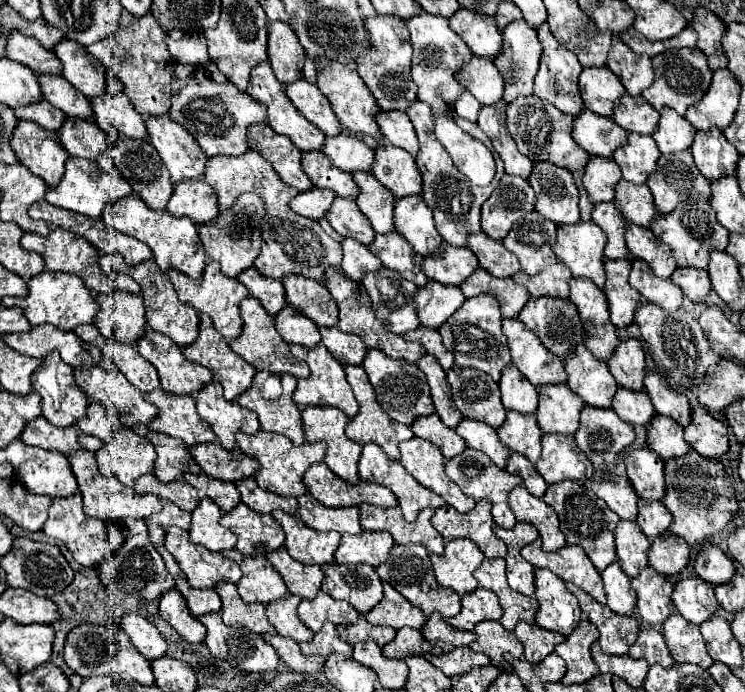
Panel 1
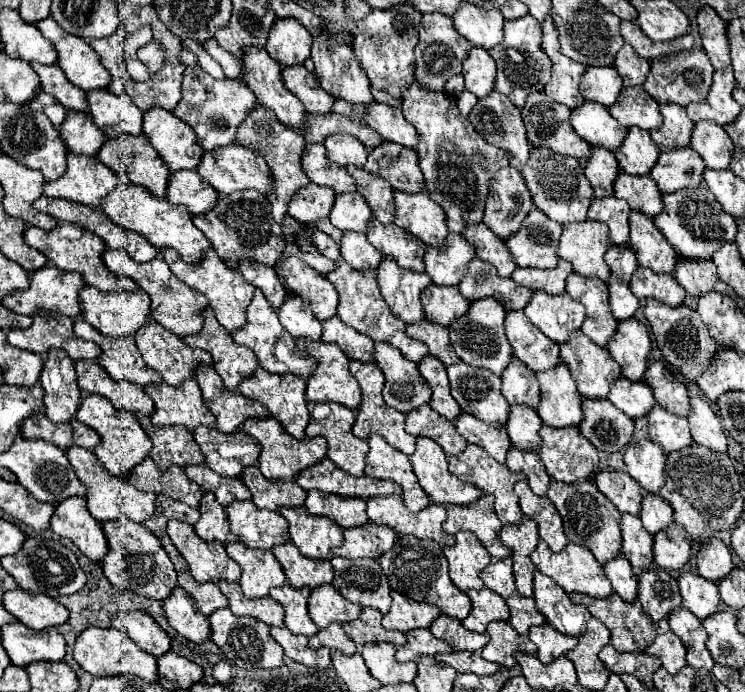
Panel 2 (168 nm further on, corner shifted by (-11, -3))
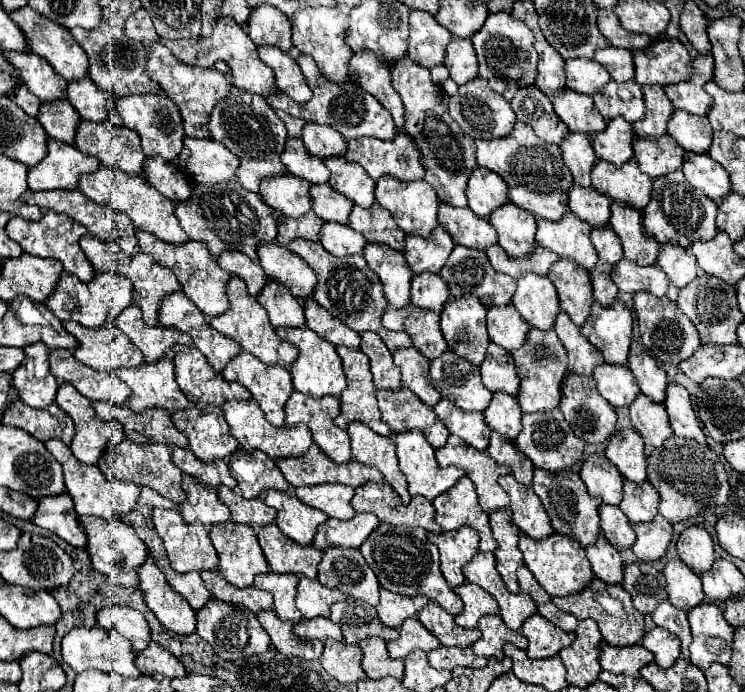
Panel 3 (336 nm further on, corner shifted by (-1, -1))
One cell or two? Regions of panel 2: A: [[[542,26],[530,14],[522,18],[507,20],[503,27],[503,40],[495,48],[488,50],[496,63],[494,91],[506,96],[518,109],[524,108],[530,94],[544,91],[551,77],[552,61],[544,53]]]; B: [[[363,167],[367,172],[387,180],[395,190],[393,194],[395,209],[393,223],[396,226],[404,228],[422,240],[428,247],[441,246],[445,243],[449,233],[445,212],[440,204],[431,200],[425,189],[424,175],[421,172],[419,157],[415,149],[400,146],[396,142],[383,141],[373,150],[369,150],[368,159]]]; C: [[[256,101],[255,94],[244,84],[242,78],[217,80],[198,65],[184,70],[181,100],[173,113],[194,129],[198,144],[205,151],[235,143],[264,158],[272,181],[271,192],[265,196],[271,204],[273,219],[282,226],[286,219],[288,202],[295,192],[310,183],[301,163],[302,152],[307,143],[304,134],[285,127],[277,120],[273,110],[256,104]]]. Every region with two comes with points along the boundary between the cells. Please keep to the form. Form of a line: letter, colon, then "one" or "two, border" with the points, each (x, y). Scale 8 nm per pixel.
A: one
B: two, border (425, 190), (411, 194), (405, 191), (395, 191)
C: two, border (256, 104), (239, 123), (235, 131), (235, 143)

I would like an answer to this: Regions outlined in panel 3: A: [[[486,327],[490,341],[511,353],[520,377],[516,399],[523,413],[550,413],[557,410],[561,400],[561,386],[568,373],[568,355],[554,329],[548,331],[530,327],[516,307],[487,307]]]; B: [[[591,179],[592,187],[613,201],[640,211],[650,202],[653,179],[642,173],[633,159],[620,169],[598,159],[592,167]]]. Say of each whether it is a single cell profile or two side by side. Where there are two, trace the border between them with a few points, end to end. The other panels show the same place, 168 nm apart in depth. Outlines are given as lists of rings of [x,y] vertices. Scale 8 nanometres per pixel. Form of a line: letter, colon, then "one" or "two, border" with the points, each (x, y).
A: two, border (531, 327), (525, 343), (511, 353)
B: one

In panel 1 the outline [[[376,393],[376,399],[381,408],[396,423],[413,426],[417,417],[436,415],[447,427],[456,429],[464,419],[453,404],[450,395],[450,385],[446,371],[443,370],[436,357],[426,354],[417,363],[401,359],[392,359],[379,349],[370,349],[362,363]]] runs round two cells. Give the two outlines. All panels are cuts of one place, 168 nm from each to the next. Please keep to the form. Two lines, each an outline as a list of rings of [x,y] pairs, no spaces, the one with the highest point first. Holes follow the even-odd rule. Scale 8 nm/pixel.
[[[370,349],[362,366],[375,389],[377,402],[391,420],[413,426],[417,417],[433,415],[434,403],[429,382],[417,364],[401,359],[392,359],[379,349]]]
[[[426,354],[416,364],[421,372],[425,373],[426,380],[429,382],[434,412],[447,427],[456,429],[464,418],[462,413],[458,412],[457,406],[453,404],[446,371],[433,355]]]

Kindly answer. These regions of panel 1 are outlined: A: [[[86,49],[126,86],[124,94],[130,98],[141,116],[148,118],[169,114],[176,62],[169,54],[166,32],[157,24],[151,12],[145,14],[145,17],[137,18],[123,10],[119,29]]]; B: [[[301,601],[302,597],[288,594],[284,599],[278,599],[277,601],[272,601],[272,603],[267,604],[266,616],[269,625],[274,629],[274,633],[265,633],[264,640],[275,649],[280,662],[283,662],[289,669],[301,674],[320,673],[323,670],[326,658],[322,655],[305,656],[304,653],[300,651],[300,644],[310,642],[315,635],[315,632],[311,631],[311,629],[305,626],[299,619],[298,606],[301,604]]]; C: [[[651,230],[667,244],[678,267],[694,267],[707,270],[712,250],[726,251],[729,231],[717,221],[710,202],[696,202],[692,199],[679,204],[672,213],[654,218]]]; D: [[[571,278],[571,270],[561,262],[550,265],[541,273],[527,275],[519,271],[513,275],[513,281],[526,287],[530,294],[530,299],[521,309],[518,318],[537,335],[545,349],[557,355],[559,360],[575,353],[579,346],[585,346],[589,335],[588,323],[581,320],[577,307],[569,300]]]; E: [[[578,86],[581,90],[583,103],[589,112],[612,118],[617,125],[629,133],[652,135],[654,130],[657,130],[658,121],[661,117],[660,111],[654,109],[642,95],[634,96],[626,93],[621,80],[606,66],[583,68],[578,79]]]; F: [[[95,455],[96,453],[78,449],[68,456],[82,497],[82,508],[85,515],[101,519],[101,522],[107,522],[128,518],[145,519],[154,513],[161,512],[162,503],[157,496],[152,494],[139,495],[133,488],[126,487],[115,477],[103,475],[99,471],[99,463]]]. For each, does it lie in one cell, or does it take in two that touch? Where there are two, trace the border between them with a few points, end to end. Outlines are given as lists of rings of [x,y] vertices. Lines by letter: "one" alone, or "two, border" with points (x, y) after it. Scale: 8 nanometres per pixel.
A: one
B: two, border (274, 633), (293, 638), (299, 644)
C: one
D: two, border (530, 298), (538, 296), (568, 298)
E: two, border (625, 91), (614, 104), (612, 118)
F: one

